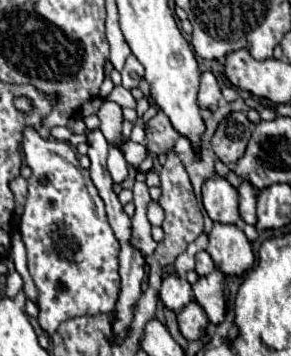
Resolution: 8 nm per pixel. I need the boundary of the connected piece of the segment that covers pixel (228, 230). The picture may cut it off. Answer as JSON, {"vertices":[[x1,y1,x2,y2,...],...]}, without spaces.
{"vertices":[[214,223,208,235,208,249,214,265,228,277,248,271,254,263,254,253,248,237,236,225]]}

